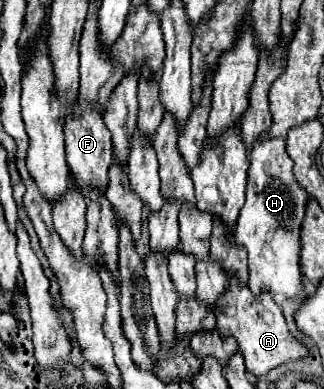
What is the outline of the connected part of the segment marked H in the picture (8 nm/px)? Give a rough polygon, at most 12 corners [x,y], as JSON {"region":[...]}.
{"region":[[282,139],[250,149],[234,243],[256,297],[302,293],[308,193]]}

